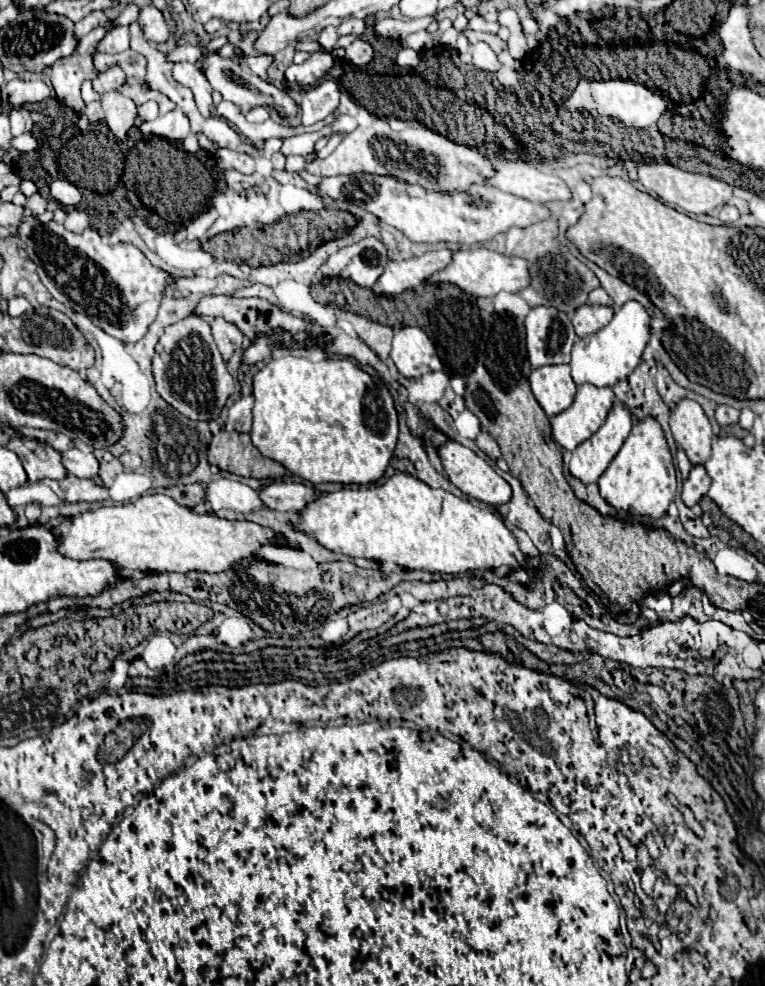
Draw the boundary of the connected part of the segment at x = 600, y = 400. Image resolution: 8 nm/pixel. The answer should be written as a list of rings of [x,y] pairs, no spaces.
[[[592,384],[578,386],[574,404],[558,416],[550,418],[554,440],[562,448],[574,450],[606,422],[614,400],[616,396],[612,388],[596,388]]]

